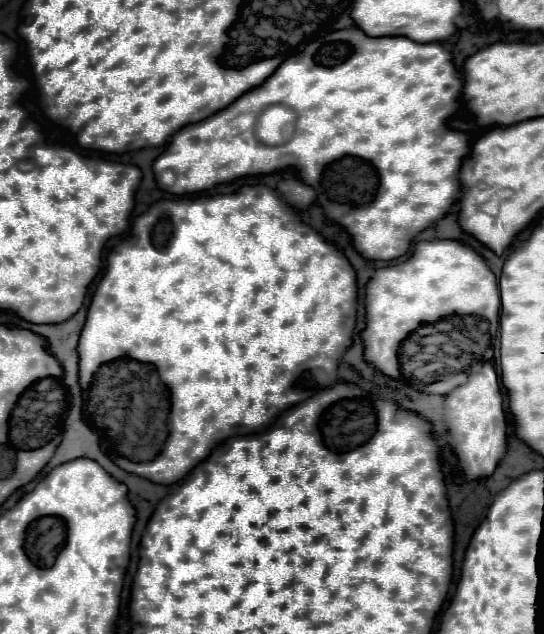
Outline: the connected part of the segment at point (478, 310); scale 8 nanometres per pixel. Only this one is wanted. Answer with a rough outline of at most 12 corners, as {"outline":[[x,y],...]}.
{"outline":[[456,240],[418,242],[366,284],[364,356],[460,314],[498,324],[498,284]]}

